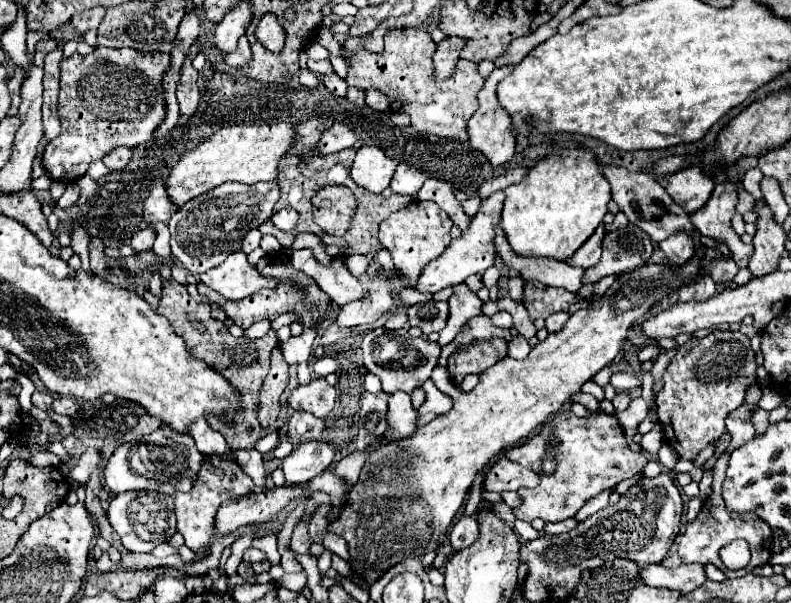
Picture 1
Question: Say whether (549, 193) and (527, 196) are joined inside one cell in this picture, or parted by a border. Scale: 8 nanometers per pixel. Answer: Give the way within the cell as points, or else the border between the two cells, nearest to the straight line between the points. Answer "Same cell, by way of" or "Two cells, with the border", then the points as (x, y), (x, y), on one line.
Same cell, by way of (529, 193)

